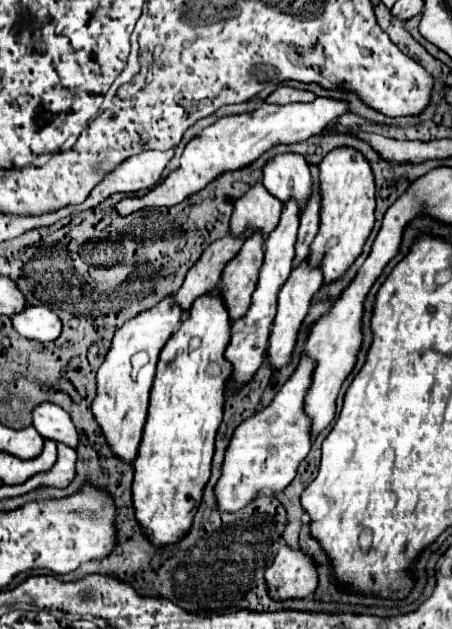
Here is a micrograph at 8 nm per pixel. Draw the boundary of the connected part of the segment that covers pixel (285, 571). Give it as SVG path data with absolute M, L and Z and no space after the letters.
M283 544L273 564L265 572L265 582L271 600L301 600L317 588L317 570L309 556L305 556L301 550L291 550Z

